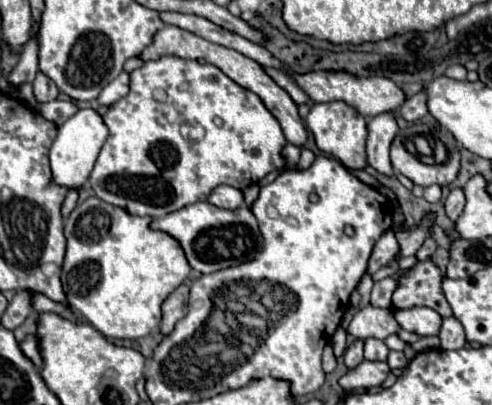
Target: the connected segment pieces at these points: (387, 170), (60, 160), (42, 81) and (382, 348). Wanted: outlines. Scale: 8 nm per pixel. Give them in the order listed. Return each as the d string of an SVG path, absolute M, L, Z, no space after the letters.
M393 112L377 114L367 122L367 162L381 174L391 176L393 166L389 160L389 146L399 132Z
M95 108L77 110L67 122L59 126L59 134L51 146L49 160L51 160L53 180L67 188L81 188L87 182L105 140L107 140L107 126L101 114Z
M39 72L35 76L33 92L35 92L35 98L39 102L51 102L51 100L57 100L57 96L59 96L59 90L57 90L55 82L51 82L51 78L47 78L43 72Z
M367 338L365 340L365 360L387 360L389 348L385 346L383 340L377 338Z

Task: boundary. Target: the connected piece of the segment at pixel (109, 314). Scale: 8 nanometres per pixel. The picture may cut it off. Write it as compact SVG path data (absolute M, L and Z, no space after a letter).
M89 196L81 204L77 204L65 220L67 254L61 270L63 292L69 306L79 310L87 318L87 322L107 338L135 340L151 334L153 328L161 324L163 300L191 274L191 266L179 242L167 232L149 228L151 220L153 218L147 216L127 214L127 210L119 210L119 206L111 206L95 196Z

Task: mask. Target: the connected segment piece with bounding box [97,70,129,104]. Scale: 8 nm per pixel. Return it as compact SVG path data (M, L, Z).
M123 70L113 82L109 82L103 92L99 94L97 102L99 104L115 104L119 98L129 94L129 74Z

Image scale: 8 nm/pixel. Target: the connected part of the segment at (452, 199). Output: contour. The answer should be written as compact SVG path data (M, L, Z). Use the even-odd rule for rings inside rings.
M453 188L445 200L445 212L451 220L457 220L457 216L463 212L465 206L465 194L463 188Z

